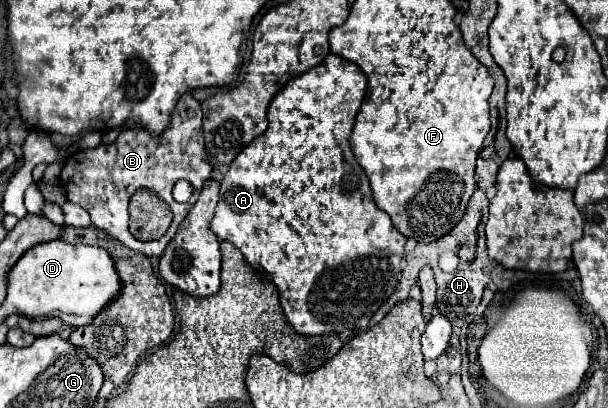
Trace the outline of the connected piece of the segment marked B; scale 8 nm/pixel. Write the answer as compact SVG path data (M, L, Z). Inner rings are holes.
M186 93L180 97L176 109L172 111L170 125L164 129L164 133L150 135L142 127L126 127L114 143L74 153L64 163L60 183L66 187L68 201L82 205L90 213L92 223L96 227L108 231L112 237L116 237L120 243L124 243L134 251L140 251L148 257L160 257L172 235L176 235L176 229L182 223L184 215L196 203L204 181L210 177L212 167L208 163L202 137L202 107L190 93ZM180 179L190 181L194 187L194 193L186 203L176 203L172 199L172 187ZM140 187L148 187L156 195L160 195L160 199L164 199L174 213L170 229L160 239L154 241L138 241L128 231L128 201L132 193Z

